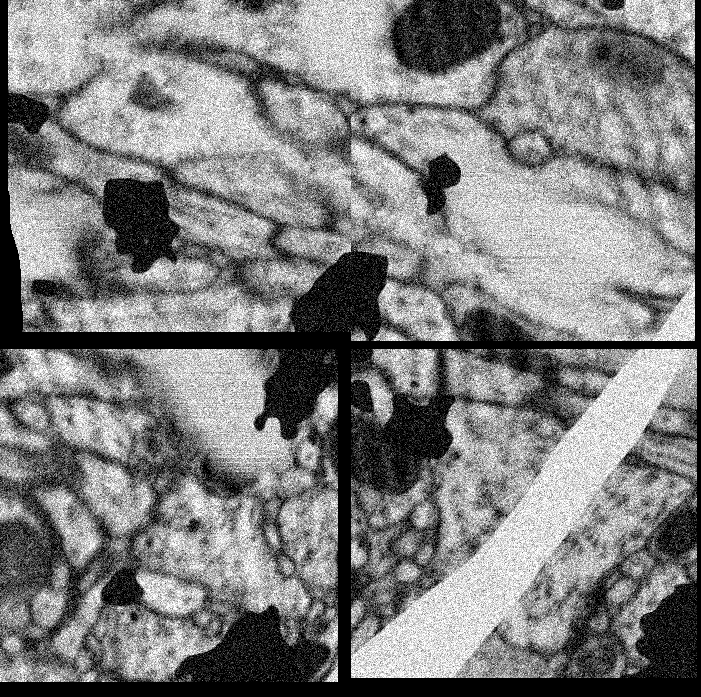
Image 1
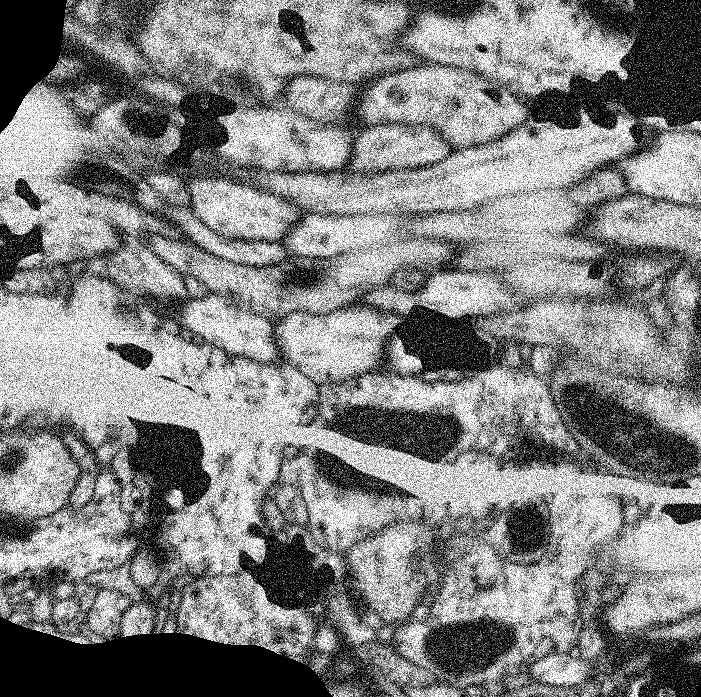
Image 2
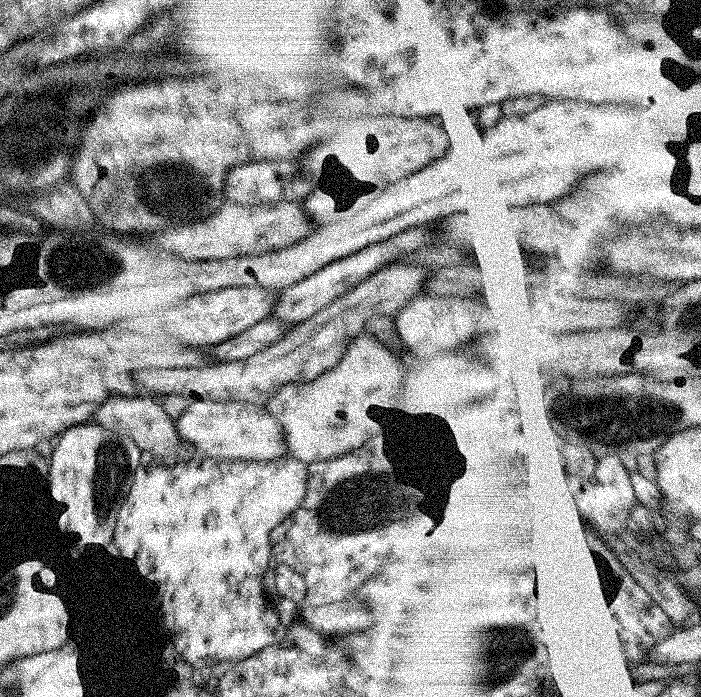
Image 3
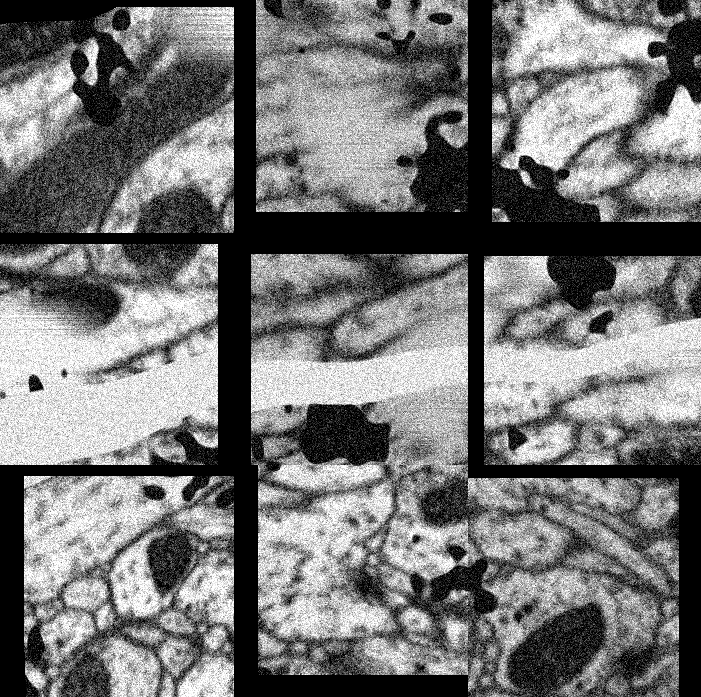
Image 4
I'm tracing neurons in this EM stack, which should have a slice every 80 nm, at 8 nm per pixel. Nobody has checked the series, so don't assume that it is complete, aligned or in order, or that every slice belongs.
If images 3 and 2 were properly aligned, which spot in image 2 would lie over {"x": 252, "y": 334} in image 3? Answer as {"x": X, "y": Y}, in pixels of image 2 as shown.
{"x": 285, "y": 252}

